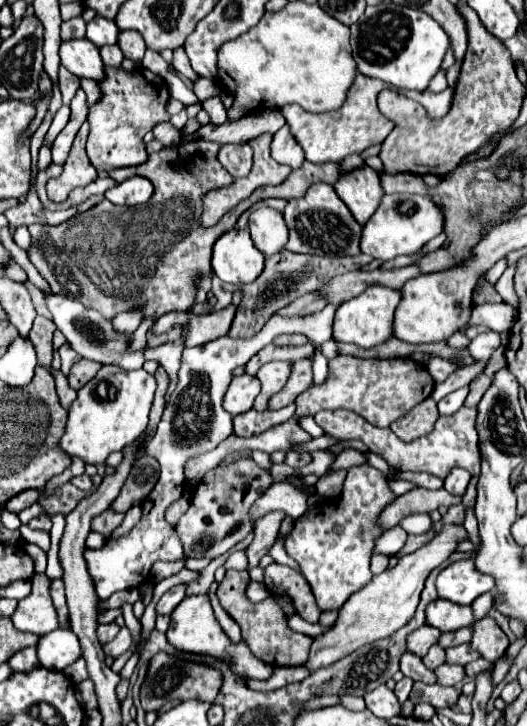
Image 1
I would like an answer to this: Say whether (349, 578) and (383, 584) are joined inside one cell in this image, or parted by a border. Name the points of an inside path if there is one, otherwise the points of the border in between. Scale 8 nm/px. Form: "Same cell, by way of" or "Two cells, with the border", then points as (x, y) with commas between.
Two cells, with the border (339, 611), (345, 605), (345, 602), (357, 590), (361, 590), (361, 588), (369, 584), (374, 576)

